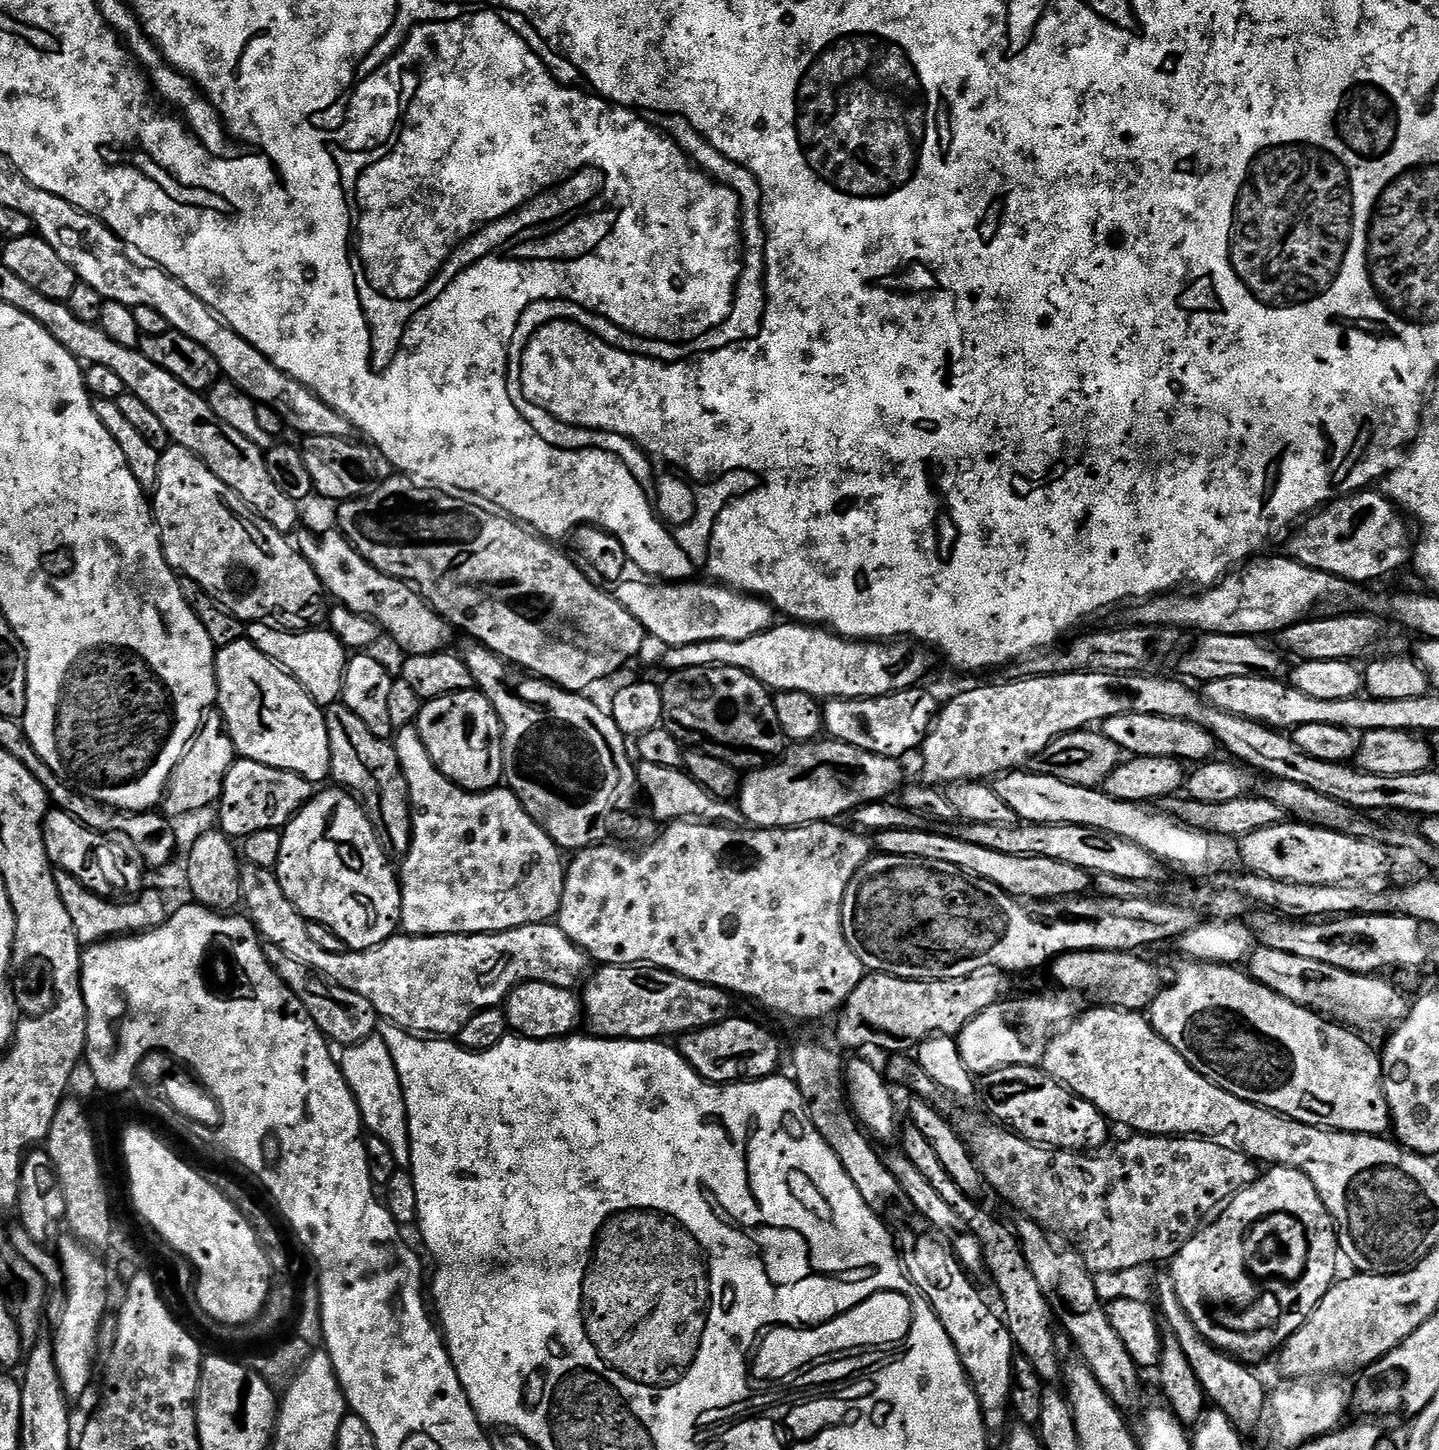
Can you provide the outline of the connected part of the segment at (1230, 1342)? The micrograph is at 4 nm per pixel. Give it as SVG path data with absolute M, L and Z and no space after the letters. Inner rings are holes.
M1272 1166L1265 1172L1268 1173L1265 1176L1263 1173L1256 1183L1251 1184L1246 1190L1239 1192L1234 1199L1229 1200L1223 1211L1211 1223L1201 1228L1194 1238L1190 1238L1190 1242L1186 1242L1186 1246L1182 1246L1179 1254L1172 1257L1170 1261L1170 1267L1172 1267L1170 1274L1174 1278L1174 1286L1178 1290L1178 1298L1186 1310L1186 1314L1190 1314L1194 1326L1198 1326L1201 1334L1221 1352L1235 1354L1237 1357L1247 1358L1249 1361L1258 1359L1263 1352L1273 1351L1272 1353L1275 1353L1310 1319L1314 1310L1322 1302L1322 1298L1336 1283L1338 1279L1336 1259L1339 1261L1342 1256L1336 1223L1332 1221L1332 1216L1326 1210L1322 1198L1318 1198L1318 1190L1314 1186L1314 1182L1310 1182L1310 1178L1306 1178L1306 1174L1302 1174L1298 1168Z

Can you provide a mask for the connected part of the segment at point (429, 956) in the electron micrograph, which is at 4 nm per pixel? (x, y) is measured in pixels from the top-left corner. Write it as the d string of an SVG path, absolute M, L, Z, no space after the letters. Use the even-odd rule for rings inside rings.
M275 874L265 876L268 877L265 878L264 885L260 885L260 880L256 876L250 877L249 880L247 877L242 884L242 900L246 908L248 904L247 915L257 933L267 943L286 950L290 958L298 958L298 962L302 962L313 972L319 972L331 983L346 990L354 990L354 994L362 994L362 998L366 998L374 1006L377 1017L383 1018L389 1024L398 1025L406 1032L427 1034L432 1038L452 1038L462 1030L466 1022L470 1022L474 1014L487 1008L501 1007L509 994L520 984L541 980L559 988L575 989L589 971L590 960L584 955L584 949L570 942L570 938L562 934L559 923L556 922L527 924L521 928L486 936L397 934L382 942L377 948L365 952L351 950L327 952L322 950L322 946L318 946L318 942L314 942L309 921L305 920L301 912L297 912L296 907L286 898Z

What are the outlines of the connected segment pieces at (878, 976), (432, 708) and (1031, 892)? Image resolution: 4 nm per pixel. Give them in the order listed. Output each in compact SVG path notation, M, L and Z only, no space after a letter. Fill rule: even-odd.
M999 970L976 972L966 978L949 980L903 980L897 976L887 976L884 972L865 975L862 982L848 996L847 1002L835 1017L836 1040L844 1048L864 1048L867 1044L885 1044L889 1053L901 1051L900 1044L918 1046L930 1036L955 1037L976 1016L988 1007L999 1004L1005 999L1009 977Z
M479 690L455 692L442 698L427 701L420 709L414 726L440 773L466 792L487 792L504 780L504 733L500 730L500 719L490 702Z
M886 830L875 837L874 844L886 856L913 856L934 862L950 862L950 866L958 866L966 873L994 882L1003 892L1009 892L1010 895L1028 902L1059 900L1061 896L1079 896L1087 893L1090 888L1089 873L1083 868L1075 868L1066 862L1054 862L1054 858L998 854L998 850L974 846L974 842L961 840L956 834L943 836L942 833L931 830Z

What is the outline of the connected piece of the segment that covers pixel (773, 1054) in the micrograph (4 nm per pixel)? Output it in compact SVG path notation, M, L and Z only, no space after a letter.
M729 1018L714 1026L686 1032L678 1040L678 1051L689 1066L710 1084L730 1084L736 1081L764 1080L775 1076L780 1068L780 1044L772 1032L767 1032L752 1020Z

